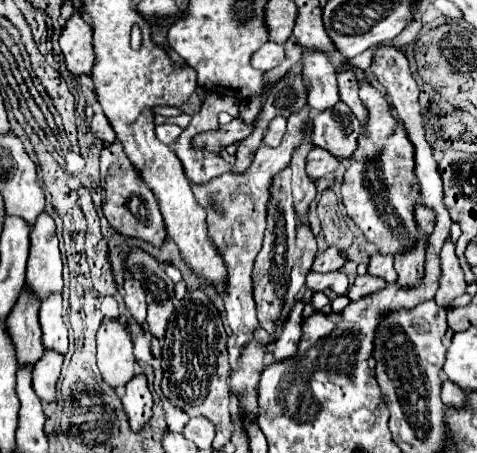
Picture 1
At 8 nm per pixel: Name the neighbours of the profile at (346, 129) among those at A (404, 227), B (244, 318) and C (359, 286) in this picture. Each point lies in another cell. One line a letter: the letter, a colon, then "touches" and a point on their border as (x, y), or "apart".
A: touches (357, 144)
B: touches (311, 121)
C: apart

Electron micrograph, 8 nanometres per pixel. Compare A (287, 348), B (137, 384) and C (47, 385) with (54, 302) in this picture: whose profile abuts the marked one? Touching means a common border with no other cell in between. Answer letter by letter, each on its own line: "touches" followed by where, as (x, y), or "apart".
A: apart
B: apart
C: touches (55, 351)

